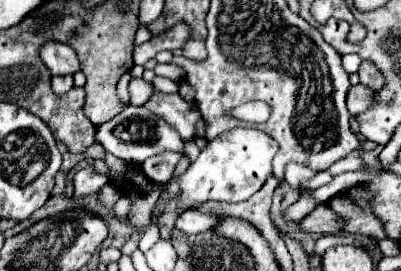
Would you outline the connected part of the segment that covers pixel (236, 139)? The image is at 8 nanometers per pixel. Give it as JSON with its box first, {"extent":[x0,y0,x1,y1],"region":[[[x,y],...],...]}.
{"extent":[175,127,277,213],"region":[[[237,127],[219,135],[217,139],[209,141],[205,149],[201,149],[199,157],[179,177],[179,195],[175,199],[175,211],[183,213],[189,209],[197,209],[207,201],[247,201],[265,185],[271,173],[271,159],[275,153],[277,143],[259,129]]]}

